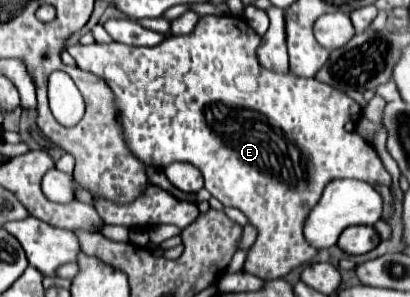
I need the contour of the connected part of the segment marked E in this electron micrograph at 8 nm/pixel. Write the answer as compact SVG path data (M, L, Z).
M201 16L191 34L183 34L183 36L169 34L169 36L165 36L165 40L159 46L127 46L127 44L111 42L111 44L91 44L91 46L69 46L67 52L77 60L77 66L81 70L103 78L105 84L111 88L113 102L115 102L115 108L119 112L119 122L121 122L121 128L123 128L125 144L127 144L127 148L131 150L133 156L137 156L147 166L155 166L155 168L165 168L171 162L191 162L193 166L197 166L201 170L203 180L205 180L205 188L211 192L211 196L215 196L223 206L233 206L233 208L241 210L247 216L249 224L257 228L257 240L247 252L247 260L245 260L243 270L249 272L249 274L255 274L263 280L275 280L275 278L283 278L285 274L289 274L297 266L309 264L313 260L313 256L317 254L317 250L313 250L313 246L309 246L305 242L303 222L309 216L309 210L313 210L313 206L319 202L325 186L331 180L335 180L335 178L355 178L355 180L363 180L367 184L391 186L391 176L385 170L385 166L381 164L381 158L377 156L377 152L361 136L345 130L345 124L353 122L355 120L353 116L357 112L361 112L357 102L353 98L349 98L345 92L339 92L337 88L325 86L323 82L317 82L313 78L297 78L291 72L277 74L277 72L271 72L271 70L265 70L265 68L255 70L257 40L261 40L261 38L251 30L247 20L243 20L243 18Z

